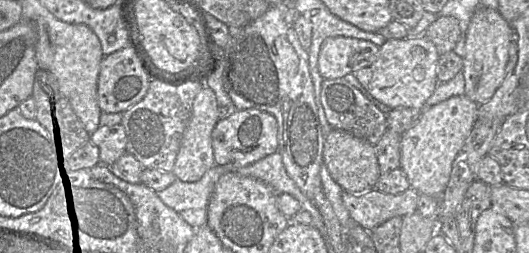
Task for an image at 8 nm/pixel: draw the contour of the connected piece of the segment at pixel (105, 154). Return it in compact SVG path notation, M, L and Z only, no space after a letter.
M121 124L100 126L91 134L90 142L99 148L100 163L106 166L113 164L126 152L127 138Z

